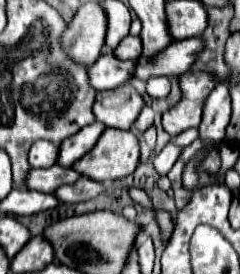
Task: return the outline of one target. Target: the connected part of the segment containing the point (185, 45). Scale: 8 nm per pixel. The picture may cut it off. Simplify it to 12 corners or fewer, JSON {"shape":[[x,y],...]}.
{"shape":[[201,38],[175,40],[161,56],[137,60],[137,80],[187,72]]}

